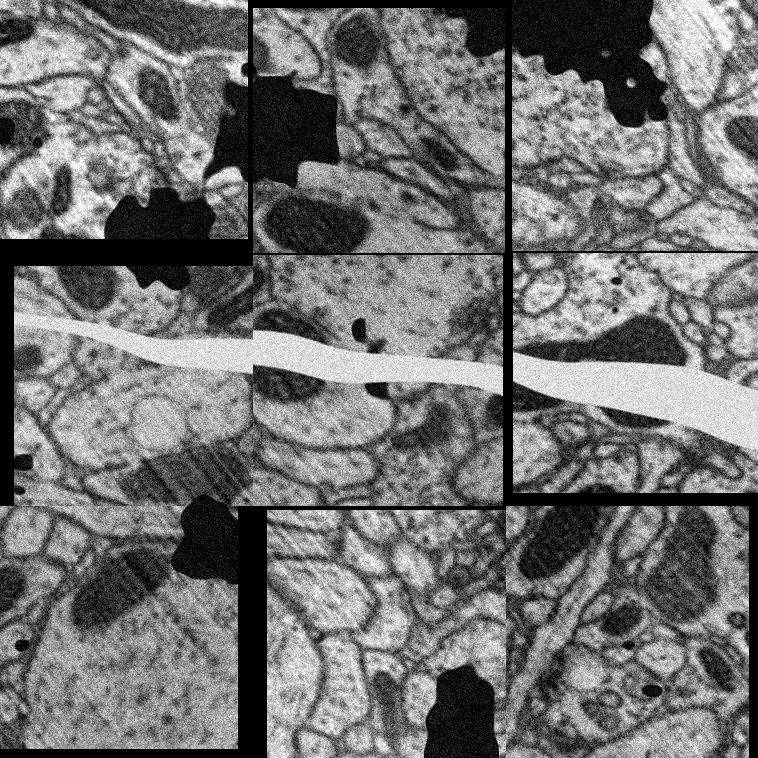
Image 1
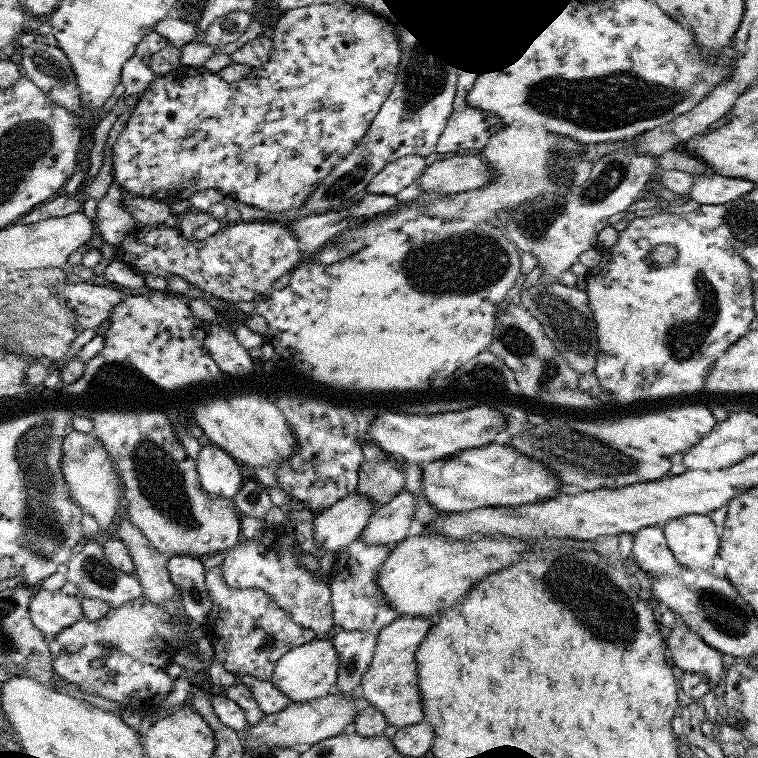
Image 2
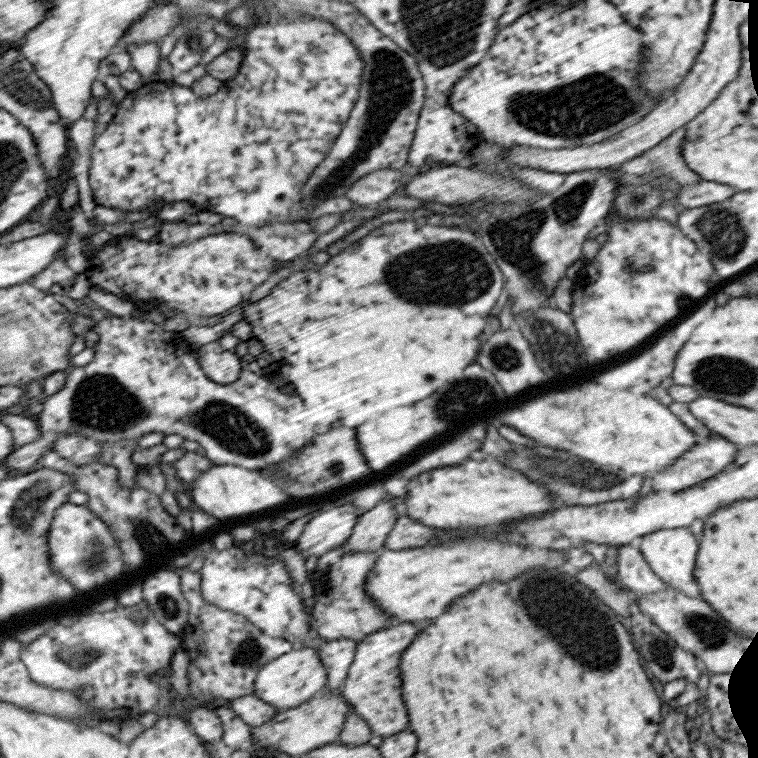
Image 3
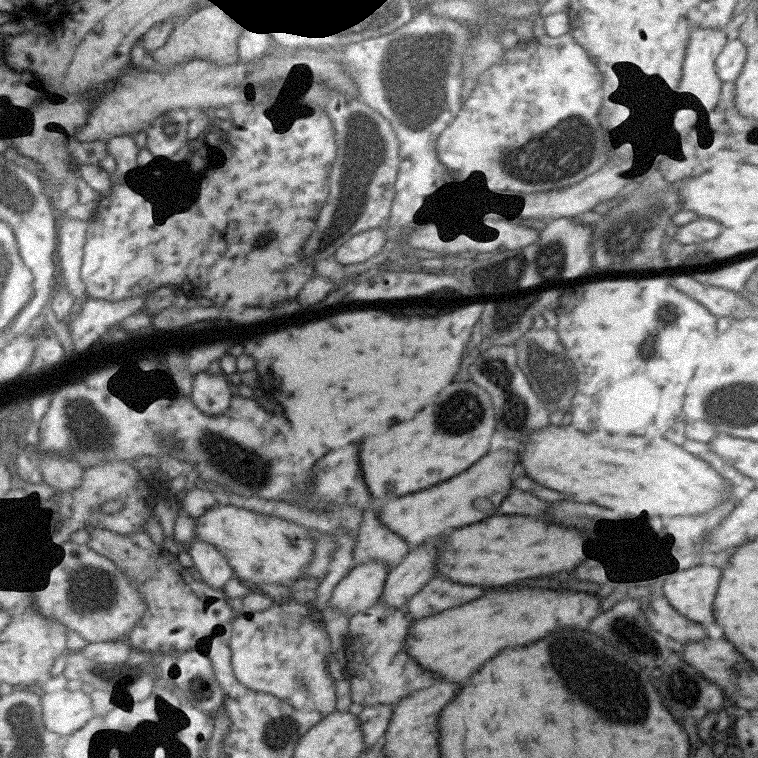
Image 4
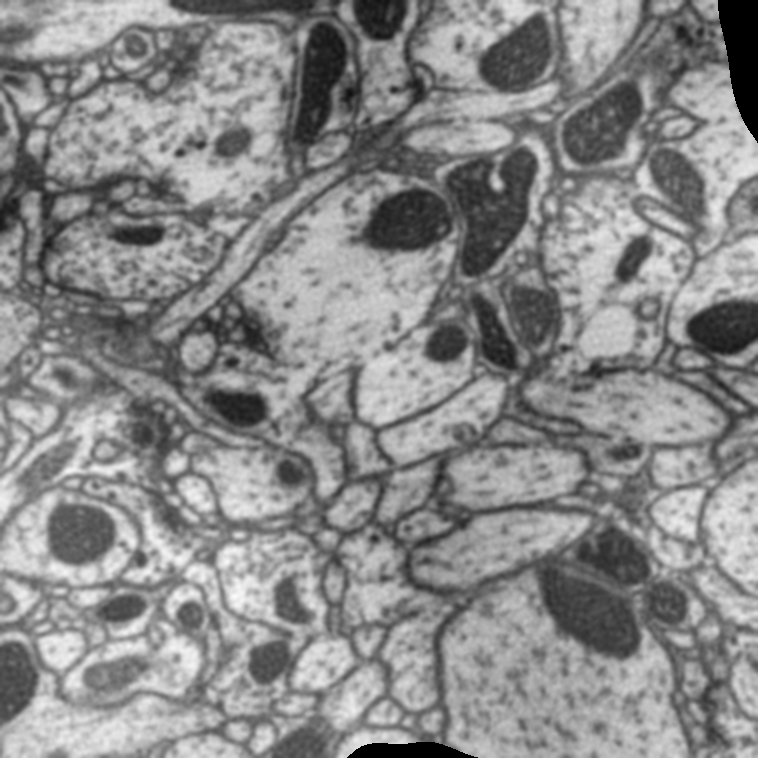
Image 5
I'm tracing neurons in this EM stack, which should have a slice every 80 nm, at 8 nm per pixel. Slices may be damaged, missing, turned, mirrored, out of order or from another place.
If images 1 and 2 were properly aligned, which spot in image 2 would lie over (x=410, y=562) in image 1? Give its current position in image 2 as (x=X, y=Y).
(x=333, y=532)

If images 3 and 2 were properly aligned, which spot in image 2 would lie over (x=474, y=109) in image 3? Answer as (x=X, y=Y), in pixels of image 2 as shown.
(x=503, y=100)

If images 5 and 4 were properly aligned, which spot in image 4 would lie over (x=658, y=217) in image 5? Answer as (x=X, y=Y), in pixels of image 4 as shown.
(x=681, y=288)

